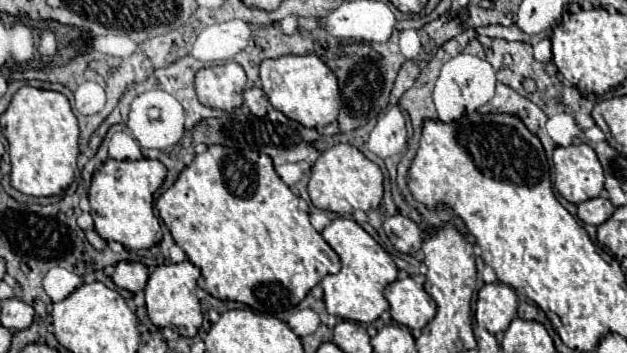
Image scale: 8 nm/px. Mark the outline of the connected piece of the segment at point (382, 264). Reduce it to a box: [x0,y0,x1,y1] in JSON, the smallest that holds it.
[321,217,397,323]

